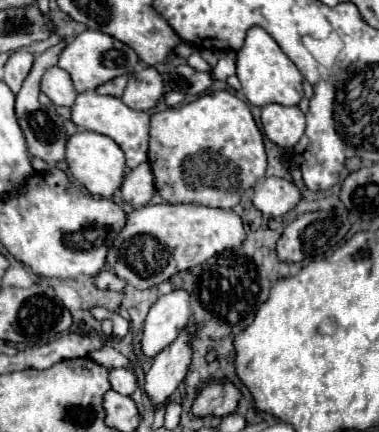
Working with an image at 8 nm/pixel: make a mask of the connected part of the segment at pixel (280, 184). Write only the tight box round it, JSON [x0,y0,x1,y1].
[251,177,301,217]

